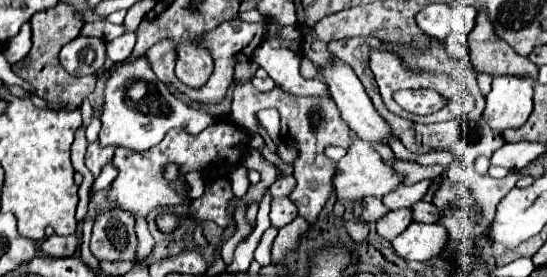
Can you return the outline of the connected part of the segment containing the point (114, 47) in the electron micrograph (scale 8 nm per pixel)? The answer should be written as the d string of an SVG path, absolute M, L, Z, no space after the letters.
M125 33L113 41L107 41L107 59L111 61L125 61L135 45L135 33Z

